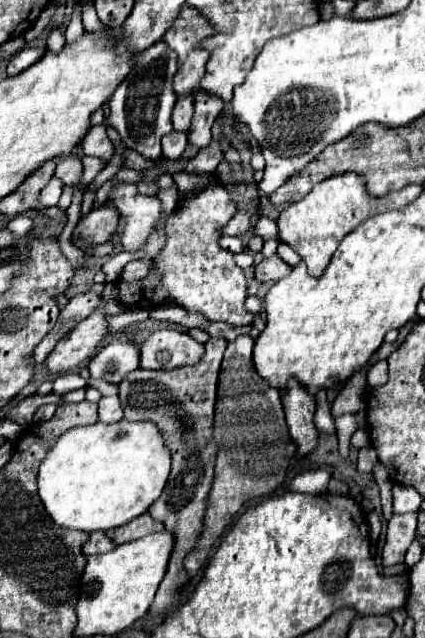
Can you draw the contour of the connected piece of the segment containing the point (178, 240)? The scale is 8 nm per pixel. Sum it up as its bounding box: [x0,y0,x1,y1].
[116,176,258,324]

